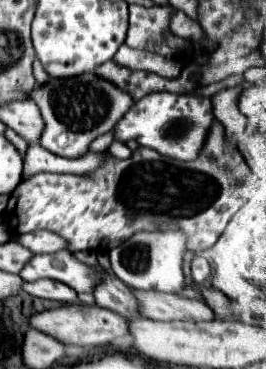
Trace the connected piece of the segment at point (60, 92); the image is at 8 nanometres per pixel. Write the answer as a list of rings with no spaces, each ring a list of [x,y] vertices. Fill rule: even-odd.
[[[84,73],[80,77],[68,79],[48,79],[44,85],[36,85],[28,97],[38,105],[44,121],[44,133],[40,135],[40,145],[60,157],[80,157],[88,151],[88,145],[108,133],[116,121],[130,109],[132,97],[124,89],[116,89],[104,77],[96,73]],[[82,107],[84,107],[84,129],[82,127]]]

